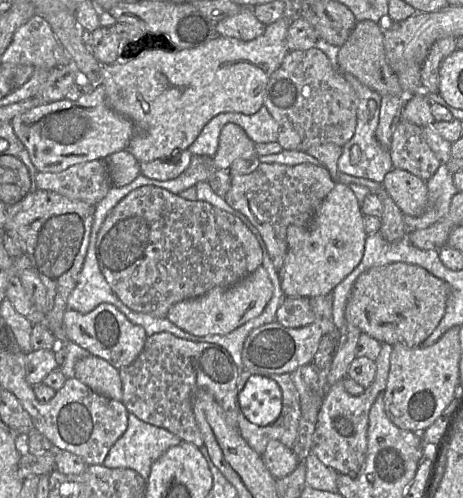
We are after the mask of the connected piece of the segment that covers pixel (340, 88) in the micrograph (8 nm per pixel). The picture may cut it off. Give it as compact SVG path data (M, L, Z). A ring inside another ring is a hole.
M316 46L290 51L285 56L267 84L263 105L278 125L277 141L284 150L306 152L312 146L327 143L343 147L355 132L358 106L355 91L345 74Z

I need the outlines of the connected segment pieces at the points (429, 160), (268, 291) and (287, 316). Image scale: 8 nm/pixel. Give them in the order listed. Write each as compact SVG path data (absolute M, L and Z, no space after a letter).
M401 119L390 145L392 167L410 172L424 181L438 171L441 160L426 142L423 127Z
M260 265L254 272L230 287L215 287L204 295L171 306L167 318L177 327L196 337L226 335L249 320L258 317L273 294L273 284Z
M285 296L277 309L276 321L288 328L300 328L315 322L310 298Z

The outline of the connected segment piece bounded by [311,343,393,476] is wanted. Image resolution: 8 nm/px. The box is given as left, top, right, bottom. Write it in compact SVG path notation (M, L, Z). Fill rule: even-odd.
M382 343L380 354L375 361L375 379L362 394L350 395L344 387L343 380L328 388L312 435L311 453L338 473L356 476L364 465L368 443L369 411L376 398L384 392L387 386L392 350L393 345Z

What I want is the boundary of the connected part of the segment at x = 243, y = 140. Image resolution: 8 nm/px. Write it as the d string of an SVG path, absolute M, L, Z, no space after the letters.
M230 123L221 130L218 150L212 160L218 169L229 171L236 159L252 160L257 156L255 143L241 127Z

